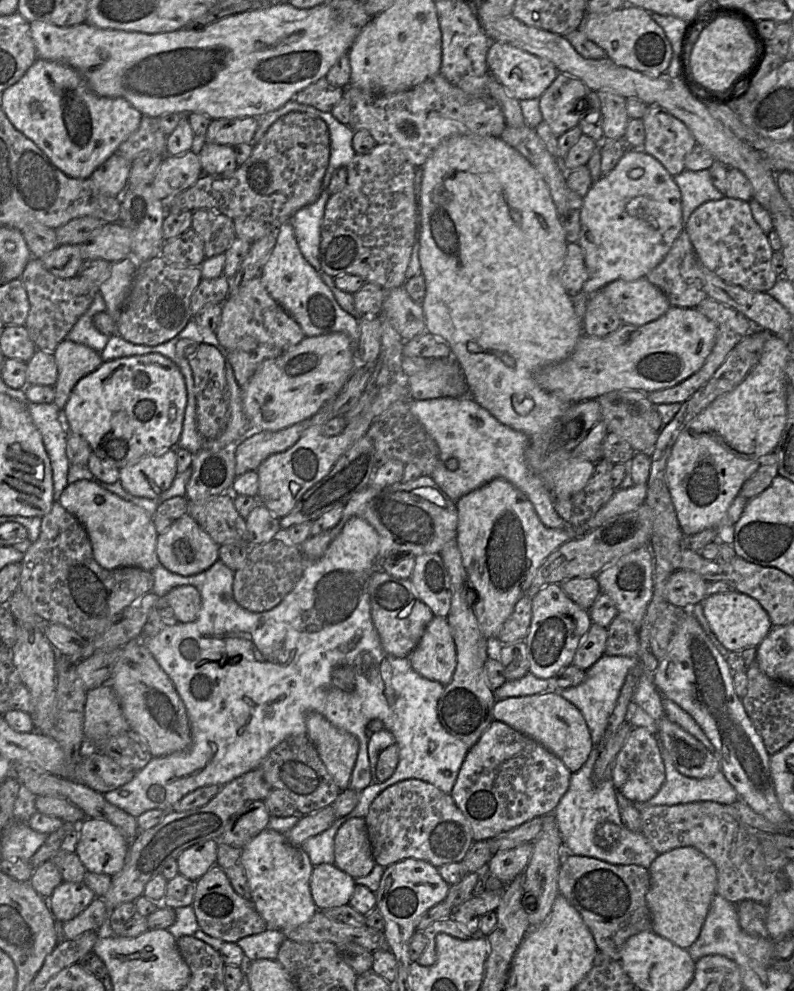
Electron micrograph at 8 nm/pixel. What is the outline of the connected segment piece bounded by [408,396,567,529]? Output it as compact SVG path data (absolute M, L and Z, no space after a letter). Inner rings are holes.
M470 396L410 400L410 412L423 425L439 448L439 463L431 479L454 502L496 478L502 478L521 490L532 503L540 521L548 528L561 529L567 523L558 515L554 499L541 478L530 470L525 451L530 438L500 423ZM456 459L458 467L448 470L445 463Z

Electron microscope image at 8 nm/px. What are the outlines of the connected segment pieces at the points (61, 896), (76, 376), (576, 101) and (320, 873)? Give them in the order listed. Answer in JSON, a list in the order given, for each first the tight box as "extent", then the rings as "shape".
[{"extent":[48,881,95,923],"shape":[[[63,881],[54,889],[48,904],[53,917],[64,923],[82,913],[95,898],[84,882]]]},{"extent":[53,339,103,411],"shape":[[[68,339],[62,340],[53,354],[58,370],[53,403],[62,411],[76,383],[96,370],[103,360],[96,350]]]},{"extent":[539,73,590,137],"shape":[[[560,73],[539,98],[543,120],[556,137],[577,126],[587,110],[590,89],[580,79]]]},{"extent":[310,864,356,910],"shape":[[[334,864],[314,866],[310,891],[318,910],[349,904],[356,883],[354,878]]]}]

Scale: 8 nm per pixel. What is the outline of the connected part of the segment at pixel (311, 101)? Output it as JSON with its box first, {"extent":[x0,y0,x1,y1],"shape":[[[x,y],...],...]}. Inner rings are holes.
{"extent":[294,77,344,112],"shape":[[[325,77],[310,84],[295,94],[294,100],[323,112],[330,112],[344,93],[342,87],[330,84]]]}

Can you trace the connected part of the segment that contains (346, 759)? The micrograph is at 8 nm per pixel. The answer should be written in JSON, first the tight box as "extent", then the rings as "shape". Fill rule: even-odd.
{"extent":[306,712,358,791],"shape":[[[310,712],[306,716],[306,728],[309,739],[315,745],[322,762],[332,775],[340,790],[343,791],[347,789],[358,755],[358,739],[353,734],[333,726],[318,712]]]}

